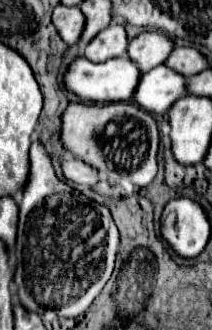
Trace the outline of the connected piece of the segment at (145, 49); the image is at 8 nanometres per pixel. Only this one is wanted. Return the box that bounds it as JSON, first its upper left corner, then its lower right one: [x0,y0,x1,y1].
[129,32,173,72]

